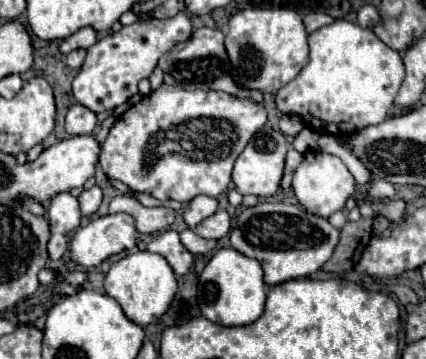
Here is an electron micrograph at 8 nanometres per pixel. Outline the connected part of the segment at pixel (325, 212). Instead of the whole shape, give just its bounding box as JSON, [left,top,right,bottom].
[293,150,355,218]

